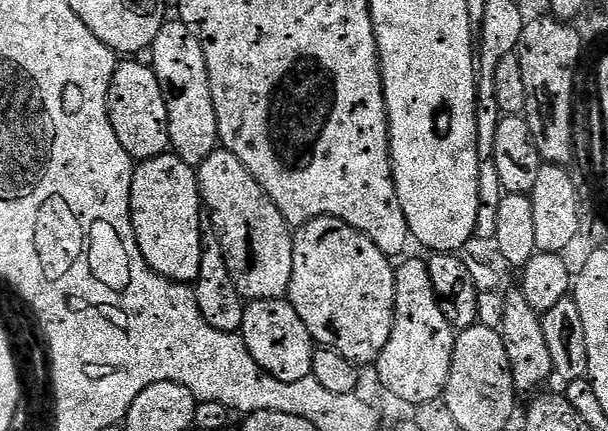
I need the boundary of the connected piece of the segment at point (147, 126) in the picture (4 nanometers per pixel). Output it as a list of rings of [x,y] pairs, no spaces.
[[[123,62],[111,76],[111,85],[107,88],[105,124],[122,155],[127,158],[132,156],[135,162],[142,162],[164,155],[168,143],[165,120],[157,107],[155,76],[146,63],[135,63],[139,62]]]

